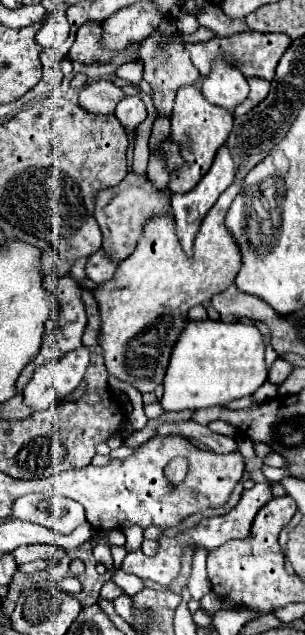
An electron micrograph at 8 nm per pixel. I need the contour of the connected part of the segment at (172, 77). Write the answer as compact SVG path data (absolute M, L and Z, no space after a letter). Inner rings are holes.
M154 30L140 46L140 58L144 62L144 80L150 82L154 94L152 94L152 100L154 100L154 106L158 110L158 114L166 114L170 116L172 112L172 106L174 106L174 96L176 96L176 90L184 84L198 84L200 82L200 72L196 72L194 64L190 62L190 56L188 56L188 48L186 48L186 42L182 40L182 32L170 32L170 34L164 34L160 30Z

